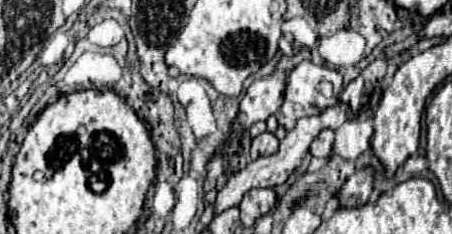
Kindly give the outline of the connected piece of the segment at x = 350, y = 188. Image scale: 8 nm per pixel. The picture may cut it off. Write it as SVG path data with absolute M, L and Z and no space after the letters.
M362 168L342 184L336 196L340 200L340 208L360 208L368 202L370 192L372 192L372 168Z

